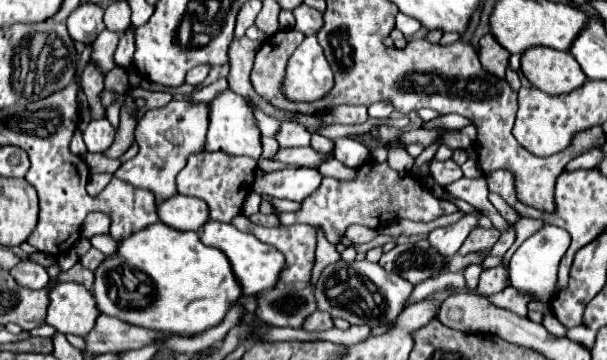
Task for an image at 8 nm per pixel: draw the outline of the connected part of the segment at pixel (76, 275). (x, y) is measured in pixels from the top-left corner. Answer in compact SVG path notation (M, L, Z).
M78 262L78 264L72 266L70 270L62 272L62 276L56 278L56 280L60 280L60 282L78 282L78 284L86 286L88 290L92 290L92 286L94 286L94 272L88 270L88 268L84 268L84 266Z

